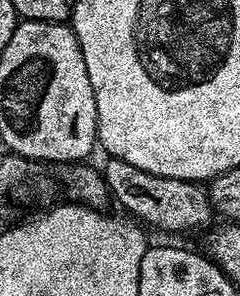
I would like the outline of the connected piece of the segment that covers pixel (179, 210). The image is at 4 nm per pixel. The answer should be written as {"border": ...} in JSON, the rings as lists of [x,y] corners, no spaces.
{"border":[[[114,158],[106,162],[108,164],[102,165],[101,171],[108,193],[113,197],[114,203],[116,200],[128,212],[124,213],[140,225],[148,229],[156,228],[159,232],[191,232],[194,228],[205,227],[213,217],[211,200],[196,181],[161,178]]]}

